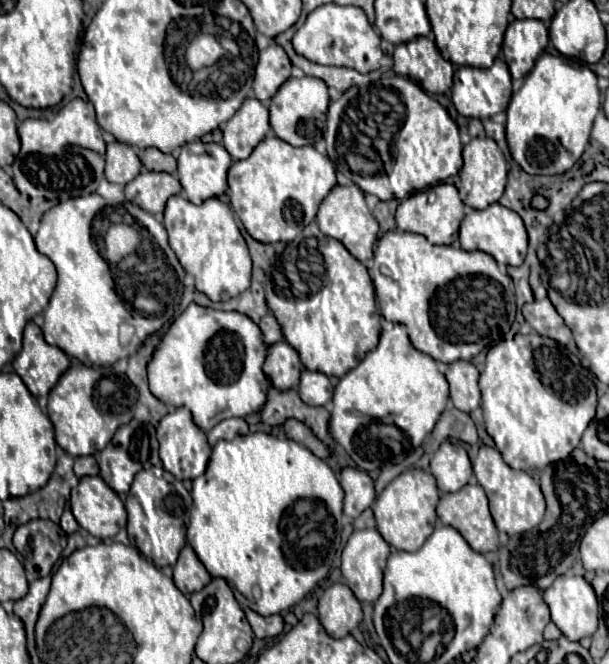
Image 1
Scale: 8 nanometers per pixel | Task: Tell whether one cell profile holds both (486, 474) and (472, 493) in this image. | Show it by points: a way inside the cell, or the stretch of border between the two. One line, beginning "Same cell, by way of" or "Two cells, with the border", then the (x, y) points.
Two cells, with the border (474, 480), (484, 488), (494, 523), (501, 534)

